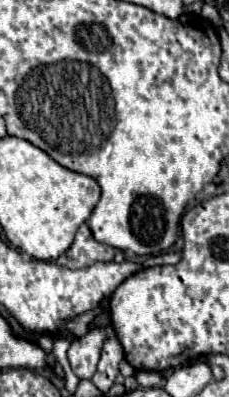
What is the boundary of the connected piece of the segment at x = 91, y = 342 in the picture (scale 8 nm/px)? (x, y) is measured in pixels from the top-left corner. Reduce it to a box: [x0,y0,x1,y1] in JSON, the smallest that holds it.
[69,325,113,379]

